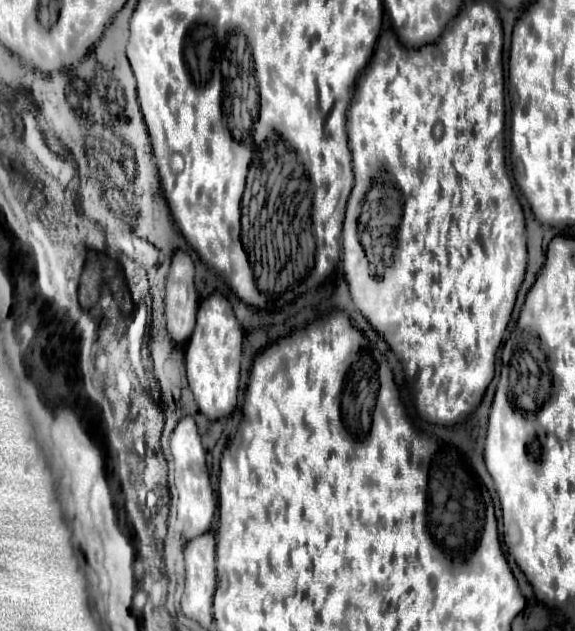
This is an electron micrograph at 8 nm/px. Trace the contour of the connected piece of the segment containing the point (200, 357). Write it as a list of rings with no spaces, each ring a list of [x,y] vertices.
[[[219,293],[209,295],[199,305],[197,327],[187,343],[187,353],[185,353],[189,387],[193,391],[195,403],[199,405],[199,411],[205,417],[209,417],[209,421],[229,417],[237,407],[241,351],[243,351],[243,331],[233,315],[229,301]]]

